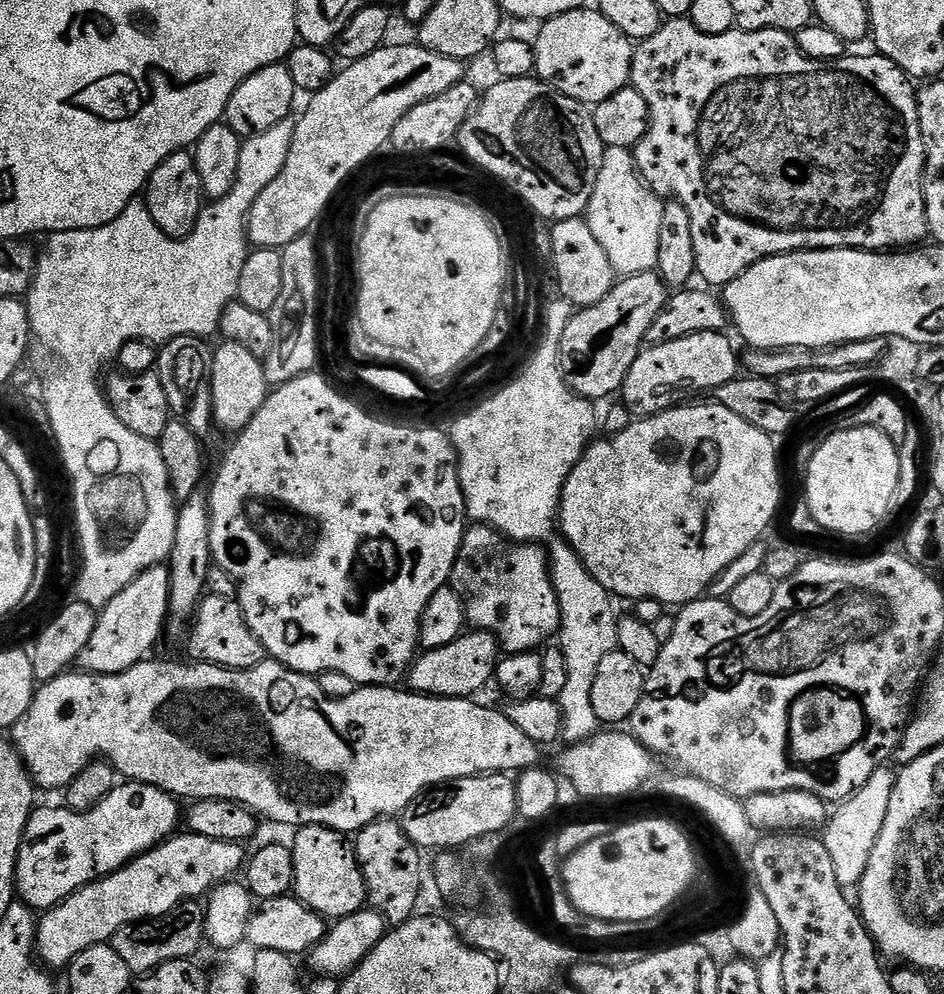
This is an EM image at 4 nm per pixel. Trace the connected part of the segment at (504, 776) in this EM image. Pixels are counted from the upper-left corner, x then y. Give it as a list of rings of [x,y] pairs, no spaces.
[[[485,772],[483,776],[467,776],[448,780],[416,797],[402,813],[402,823],[406,834],[421,850],[460,850],[463,844],[472,846],[476,839],[482,839],[494,831],[510,829],[511,820],[518,813],[518,790],[516,780],[506,772]]]

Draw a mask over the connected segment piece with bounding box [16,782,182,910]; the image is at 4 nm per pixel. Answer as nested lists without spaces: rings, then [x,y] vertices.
[[[120,782],[113,792],[106,798],[102,798],[102,802],[98,802],[98,806],[94,806],[94,810],[86,810],[85,812],[76,812],[73,808],[61,806],[61,808],[40,808],[37,807],[31,818],[28,820],[28,825],[24,831],[24,837],[20,843],[20,853],[18,854],[18,862],[16,863],[16,891],[19,899],[27,904],[33,910],[47,910],[56,908],[66,898],[70,898],[78,890],[82,890],[87,884],[91,884],[97,878],[103,878],[112,875],[119,868],[129,864],[130,861],[136,859],[144,852],[149,852],[152,848],[156,848],[159,844],[163,844],[177,831],[176,828],[182,824],[182,808],[180,812],[181,801],[177,797],[172,796],[169,792],[163,792],[161,788],[155,788],[149,784],[138,784],[135,782]]]

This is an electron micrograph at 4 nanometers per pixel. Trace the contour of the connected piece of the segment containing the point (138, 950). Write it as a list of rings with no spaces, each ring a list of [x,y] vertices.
[[[185,902],[170,910],[165,916],[154,920],[141,920],[139,924],[131,924],[118,934],[114,934],[110,941],[114,950],[118,950],[118,958],[126,962],[126,966],[133,974],[153,972],[171,960],[187,960],[195,957],[200,947],[205,947],[206,933],[204,918],[206,908],[200,902]]]

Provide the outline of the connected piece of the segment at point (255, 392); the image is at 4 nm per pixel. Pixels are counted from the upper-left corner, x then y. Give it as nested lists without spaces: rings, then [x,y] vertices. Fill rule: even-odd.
[[[227,342],[212,352],[212,419],[217,429],[235,434],[241,432],[262,410],[270,385],[264,373],[264,365],[246,346]]]

